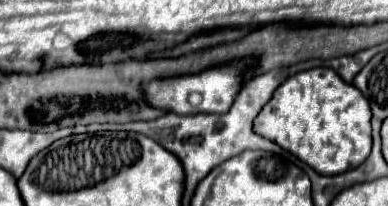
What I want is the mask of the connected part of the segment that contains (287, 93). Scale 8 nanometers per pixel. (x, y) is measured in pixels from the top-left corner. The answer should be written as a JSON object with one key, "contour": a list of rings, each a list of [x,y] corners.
{"contour":[[[316,67],[288,77],[254,119],[254,131],[308,163],[320,175],[340,175],[366,161],[372,149],[370,105],[334,69]]]}

